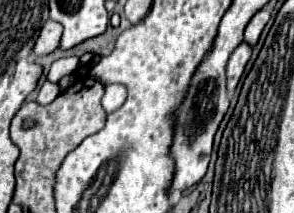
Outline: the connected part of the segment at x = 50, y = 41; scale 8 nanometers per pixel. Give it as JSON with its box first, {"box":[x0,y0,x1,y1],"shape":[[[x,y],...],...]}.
{"box":[33,21,61,55],"shape":[[[47,21],[39,33],[39,39],[35,43],[35,49],[33,53],[35,55],[49,55],[53,49],[59,47],[59,39],[61,39],[61,23],[57,21]]]}

